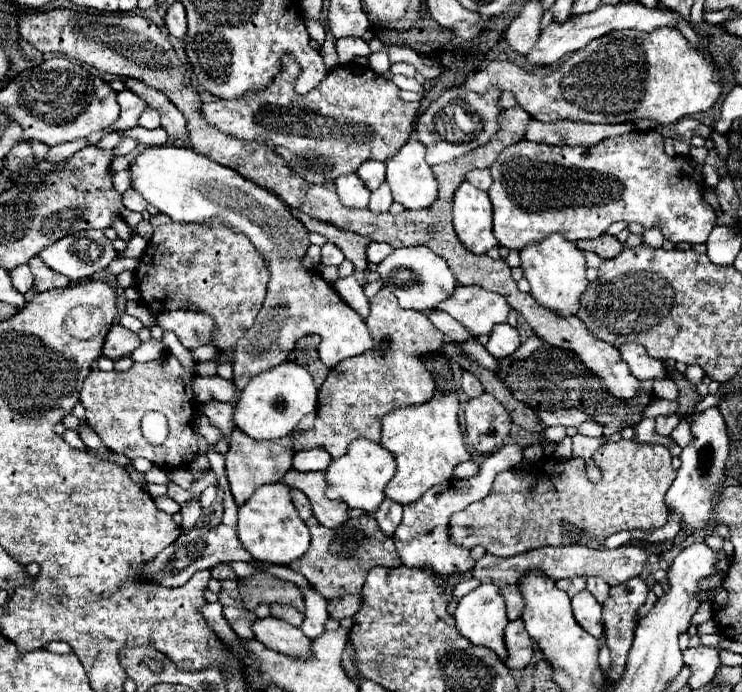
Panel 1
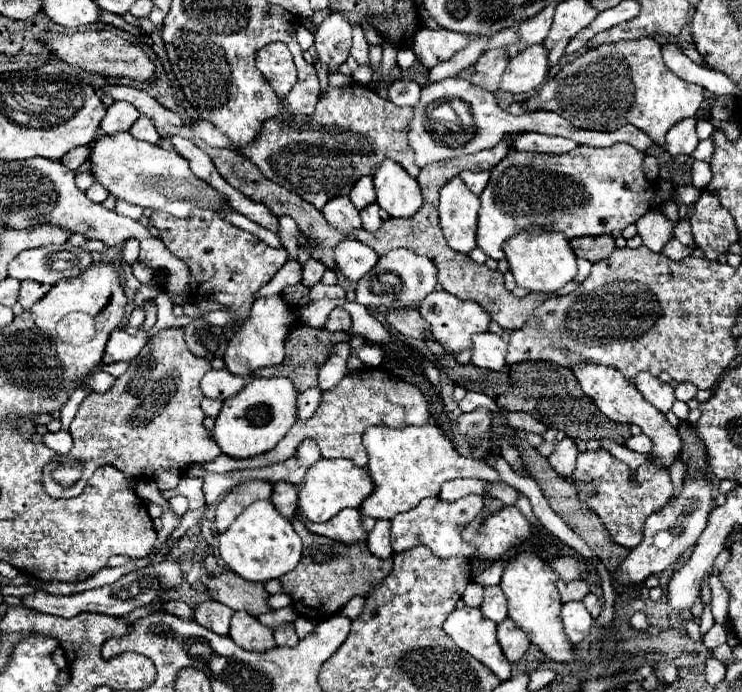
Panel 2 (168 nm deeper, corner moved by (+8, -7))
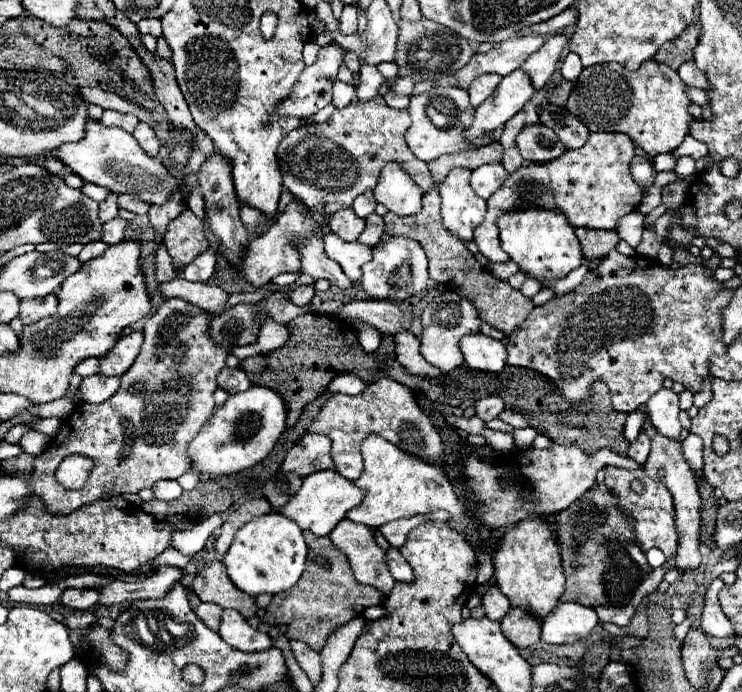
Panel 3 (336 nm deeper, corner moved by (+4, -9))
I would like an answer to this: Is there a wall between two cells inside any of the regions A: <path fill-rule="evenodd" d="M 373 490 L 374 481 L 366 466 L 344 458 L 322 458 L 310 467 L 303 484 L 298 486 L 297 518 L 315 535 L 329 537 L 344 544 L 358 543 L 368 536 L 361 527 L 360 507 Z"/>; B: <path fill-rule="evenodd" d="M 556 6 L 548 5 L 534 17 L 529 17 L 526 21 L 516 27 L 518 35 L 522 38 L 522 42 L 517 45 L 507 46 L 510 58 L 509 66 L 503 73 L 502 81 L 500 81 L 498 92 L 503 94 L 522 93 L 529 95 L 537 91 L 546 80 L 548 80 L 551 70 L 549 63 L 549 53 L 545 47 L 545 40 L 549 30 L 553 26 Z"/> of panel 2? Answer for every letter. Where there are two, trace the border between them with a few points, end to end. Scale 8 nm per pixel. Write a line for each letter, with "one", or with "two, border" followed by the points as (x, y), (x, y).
A: two, border (359, 510), (346, 507), (329, 519), (320, 522), (307, 519), (299, 511)
B: two, border (543, 44), (529, 44), (510, 58)

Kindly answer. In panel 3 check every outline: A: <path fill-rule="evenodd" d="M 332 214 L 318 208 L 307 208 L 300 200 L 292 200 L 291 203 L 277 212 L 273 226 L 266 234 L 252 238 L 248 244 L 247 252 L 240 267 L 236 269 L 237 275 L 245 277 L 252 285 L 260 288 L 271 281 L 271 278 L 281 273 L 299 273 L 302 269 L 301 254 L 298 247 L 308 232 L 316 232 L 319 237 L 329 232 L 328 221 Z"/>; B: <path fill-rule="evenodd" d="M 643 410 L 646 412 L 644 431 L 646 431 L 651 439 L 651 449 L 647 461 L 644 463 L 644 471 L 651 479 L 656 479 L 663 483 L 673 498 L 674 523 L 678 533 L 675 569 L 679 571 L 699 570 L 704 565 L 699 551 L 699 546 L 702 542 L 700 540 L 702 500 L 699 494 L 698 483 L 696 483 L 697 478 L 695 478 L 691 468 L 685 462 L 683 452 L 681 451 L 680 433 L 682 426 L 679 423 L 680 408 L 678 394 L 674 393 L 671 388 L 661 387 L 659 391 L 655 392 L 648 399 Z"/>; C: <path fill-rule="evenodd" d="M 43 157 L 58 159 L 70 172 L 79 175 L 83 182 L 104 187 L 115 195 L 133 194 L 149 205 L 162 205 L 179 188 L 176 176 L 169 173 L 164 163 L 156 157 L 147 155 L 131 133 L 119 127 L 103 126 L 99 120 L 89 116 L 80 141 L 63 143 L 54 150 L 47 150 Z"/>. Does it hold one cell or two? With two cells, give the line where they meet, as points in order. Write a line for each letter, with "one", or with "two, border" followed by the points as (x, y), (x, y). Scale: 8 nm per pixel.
A: one
B: two, border (646, 420), (664, 436), (679, 440)
C: one

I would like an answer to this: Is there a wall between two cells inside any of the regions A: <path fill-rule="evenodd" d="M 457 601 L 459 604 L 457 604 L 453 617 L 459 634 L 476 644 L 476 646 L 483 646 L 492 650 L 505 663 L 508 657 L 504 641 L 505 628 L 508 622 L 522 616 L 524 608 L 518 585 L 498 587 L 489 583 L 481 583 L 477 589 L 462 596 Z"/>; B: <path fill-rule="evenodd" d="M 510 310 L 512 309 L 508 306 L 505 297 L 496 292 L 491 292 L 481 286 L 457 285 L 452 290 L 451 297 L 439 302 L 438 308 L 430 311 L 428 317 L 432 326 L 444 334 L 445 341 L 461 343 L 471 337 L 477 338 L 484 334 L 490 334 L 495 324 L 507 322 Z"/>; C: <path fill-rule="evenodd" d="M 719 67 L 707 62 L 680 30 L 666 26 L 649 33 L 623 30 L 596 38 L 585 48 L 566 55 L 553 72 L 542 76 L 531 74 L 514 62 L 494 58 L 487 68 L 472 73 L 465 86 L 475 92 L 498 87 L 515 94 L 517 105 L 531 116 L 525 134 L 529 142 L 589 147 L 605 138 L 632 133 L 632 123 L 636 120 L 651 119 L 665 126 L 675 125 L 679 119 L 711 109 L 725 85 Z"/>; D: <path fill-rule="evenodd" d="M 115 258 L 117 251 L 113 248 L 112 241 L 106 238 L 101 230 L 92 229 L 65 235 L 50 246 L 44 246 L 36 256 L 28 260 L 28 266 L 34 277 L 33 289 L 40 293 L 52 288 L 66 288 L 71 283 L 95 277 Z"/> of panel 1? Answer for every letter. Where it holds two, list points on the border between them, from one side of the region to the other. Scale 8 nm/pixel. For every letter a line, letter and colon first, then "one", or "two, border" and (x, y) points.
A: two, border (500, 587), (498, 591), (504, 602), (505, 614), (510, 620)
B: two, border (436, 310), (446, 311), (471, 336)
C: two, border (531, 118), (541, 121), (566, 119), (589, 123), (631, 123)
D: two, border (35, 256), (49, 268), (62, 274), (71, 282)

